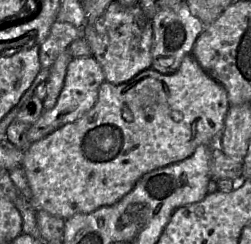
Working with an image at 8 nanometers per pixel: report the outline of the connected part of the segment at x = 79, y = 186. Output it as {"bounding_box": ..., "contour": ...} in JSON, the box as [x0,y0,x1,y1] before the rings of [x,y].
{"bounding_box":[22,53,230,219],"contour":[[[192,53],[184,56],[180,68],[173,74],[162,74],[151,67],[142,71],[130,81],[119,85],[105,80],[100,85],[97,102],[89,111],[74,122],[68,123],[43,139],[31,143],[24,151],[22,169],[25,172],[32,192],[32,199],[30,202],[32,202],[37,209],[45,210],[63,219],[67,219],[75,214],[90,213],[105,205],[112,205],[130,192],[137,181],[147,172],[188,158],[200,144],[213,144],[217,146],[216,141],[221,137],[229,107],[230,104],[225,88],[202,69]]]}

